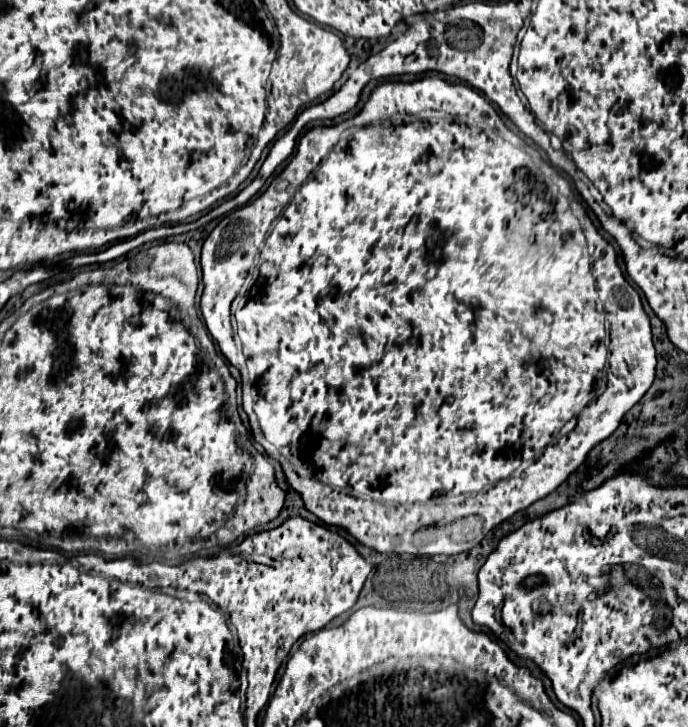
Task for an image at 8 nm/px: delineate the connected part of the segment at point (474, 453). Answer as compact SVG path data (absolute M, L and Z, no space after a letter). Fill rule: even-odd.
M425 75L418 80L412 82L380 82L368 96L366 104L362 106L362 110L354 116L348 118L340 124L327 126L314 126L310 128L298 142L296 154L294 158L288 162L288 166L282 170L282 174L278 174L272 184L250 204L246 204L244 208L238 208L234 212L230 212L228 216L224 216L218 226L210 232L210 236L206 238L204 246L202 246L202 282L204 282L204 294L200 300L200 310L206 322L208 332L212 334L212 338L218 342L220 352L226 356L226 360L236 368L236 356L240 356L240 346L234 340L232 334L232 326L230 326L230 304L238 294L238 288L244 282L244 276L248 272L248 268L254 262L254 256L258 252L258 244L264 238L264 234L268 232L270 224L274 222L274 230L272 234L264 240L264 246L260 250L260 258L258 262L250 268L250 294L248 300L240 304L240 308L234 312L236 316L236 324L238 324L238 338L242 340L242 352L248 360L248 382L246 382L246 394L250 394L252 398L252 408L248 414L250 418L250 428L254 434L254 440L258 444L264 446L266 454L270 458L276 458L282 464L282 470L286 474L288 484L300 492L304 506L314 512L320 520L324 520L326 524L334 524L334 526L342 526L346 528L358 542L378 550L378 552L396 552L396 554L426 554L426 556L434 556L434 554L460 554L466 552L474 546L478 546L482 542L482 538L496 526L500 526L504 520L508 520L512 514L526 510L530 504L534 504L536 500L548 496L550 492L554 492L588 456L588 452L580 452L580 448L576 448L576 444L580 444L580 436L604 436L604 440L618 428L622 416L636 404L640 402L640 398L648 392L648 388L652 386L654 380L654 368L656 368L656 350L652 344L652 332L650 332L650 318L642 308L640 296L638 292L628 286L628 282L624 280L618 264L616 264L616 252L612 250L612 246L590 246L590 254L588 254L588 246L586 246L586 238L582 234L580 222L578 218L570 212L570 198L560 190L556 178L556 170L550 168L549 161L538 156L539 153L548 155L532 138L528 138L524 132L520 132L520 128L516 127L512 122L496 112L496 108L484 98L480 96L474 88L470 88L468 84L462 82L448 82L443 77ZM606 318L610 322L610 348L606 348Z

